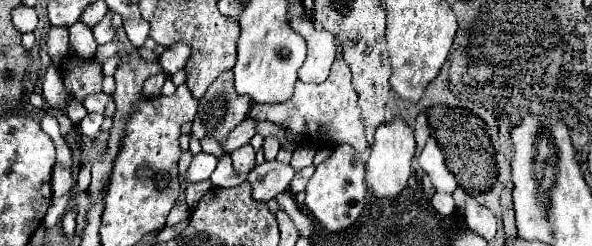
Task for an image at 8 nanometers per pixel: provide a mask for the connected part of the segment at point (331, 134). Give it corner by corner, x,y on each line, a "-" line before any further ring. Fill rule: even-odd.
338,57
334,61
334,73
324,83
306,85
302,81
296,81
294,97
288,99
288,103
276,103
276,105
254,103
250,109
250,117
258,119
258,121
272,121
272,123
284,125
284,127
292,129
294,133
298,133
300,137
304,137
304,135
308,139
316,137
318,141
326,143
328,147
334,147
344,141
360,153
364,153
368,147
364,133
362,133
362,115
356,105
356,91
350,83
350,67
346,65
346,61
342,57

